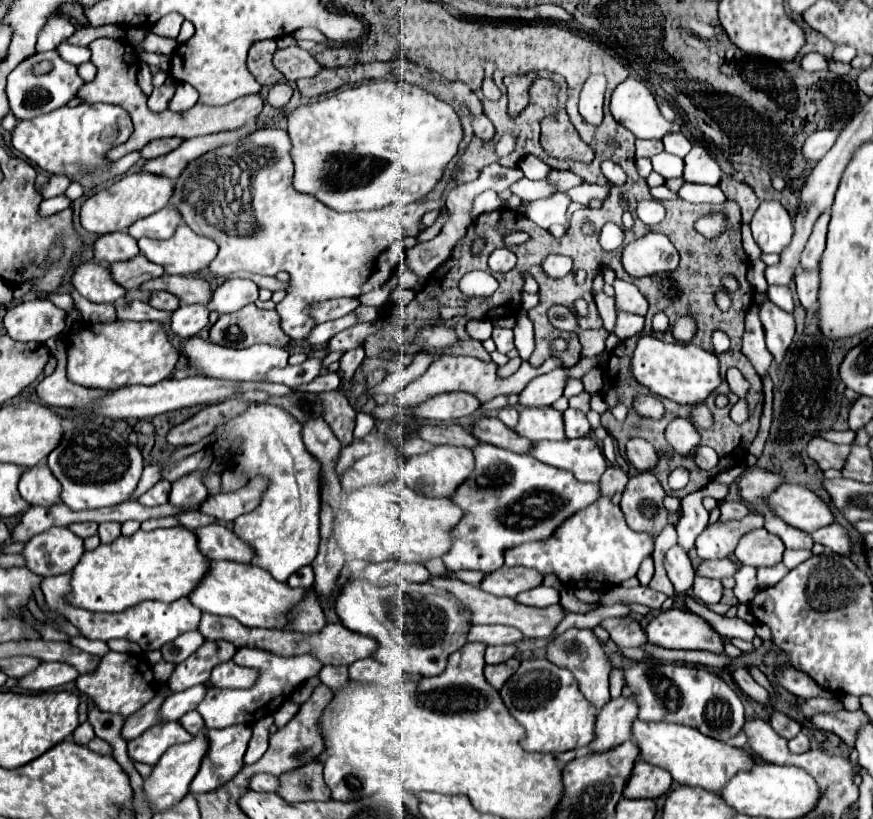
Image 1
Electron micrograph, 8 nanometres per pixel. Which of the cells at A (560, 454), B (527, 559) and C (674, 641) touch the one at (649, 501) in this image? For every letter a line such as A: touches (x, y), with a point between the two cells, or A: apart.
A: apart
B: touches (627, 523)
C: apart

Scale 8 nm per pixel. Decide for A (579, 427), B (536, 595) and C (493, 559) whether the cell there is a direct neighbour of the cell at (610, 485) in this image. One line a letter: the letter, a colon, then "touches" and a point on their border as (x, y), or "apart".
A: apart
B: apart
C: touches (600, 488)

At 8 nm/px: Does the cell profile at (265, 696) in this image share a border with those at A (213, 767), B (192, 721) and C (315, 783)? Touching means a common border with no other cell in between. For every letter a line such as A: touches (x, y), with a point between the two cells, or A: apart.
A: touches (228, 726)
B: touches (201, 717)
C: apart

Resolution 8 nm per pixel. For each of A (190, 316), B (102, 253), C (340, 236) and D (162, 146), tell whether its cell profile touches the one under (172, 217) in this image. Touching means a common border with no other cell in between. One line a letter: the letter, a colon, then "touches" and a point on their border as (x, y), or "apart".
A: apart
B: touches (131, 235)
C: touches (177, 211)
D: apart

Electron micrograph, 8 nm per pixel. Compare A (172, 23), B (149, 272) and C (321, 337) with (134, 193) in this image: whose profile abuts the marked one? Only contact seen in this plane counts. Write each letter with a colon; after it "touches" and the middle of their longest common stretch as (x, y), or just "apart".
A: apart
B: apart
C: apart

